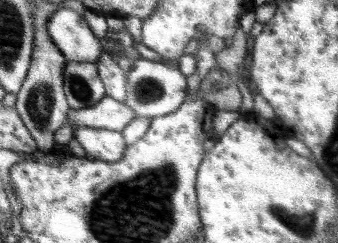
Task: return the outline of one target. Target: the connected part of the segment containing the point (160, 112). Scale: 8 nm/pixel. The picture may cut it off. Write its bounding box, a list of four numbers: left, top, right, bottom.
[125,58,187,117]

